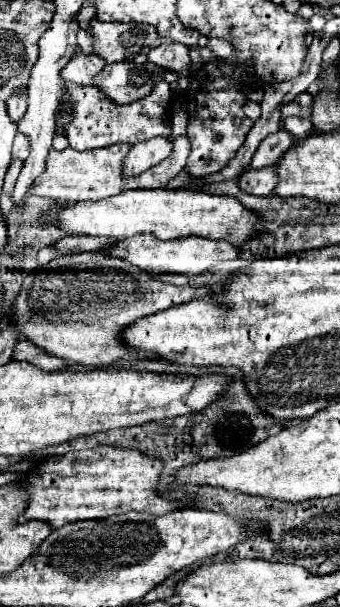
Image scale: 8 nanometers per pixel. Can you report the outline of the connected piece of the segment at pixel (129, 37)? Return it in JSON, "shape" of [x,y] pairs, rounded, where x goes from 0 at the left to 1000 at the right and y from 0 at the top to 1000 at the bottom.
{"shape":[[[274,30],[274,79],[303,99],[362,102],[462,72],[468,56],[450,43],[426,40],[368,40],[368,36],[297,36]]]}

